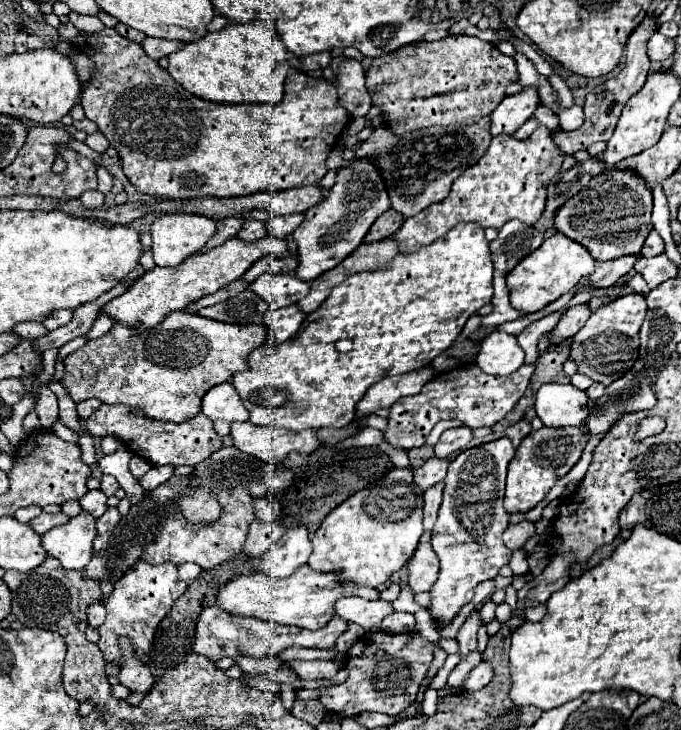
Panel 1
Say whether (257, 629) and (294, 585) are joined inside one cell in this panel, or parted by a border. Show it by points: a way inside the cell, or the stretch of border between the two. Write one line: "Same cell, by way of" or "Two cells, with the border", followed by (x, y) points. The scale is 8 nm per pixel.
Two cells, with the border (217, 604), (228, 613), (234, 615), (255, 617), (267, 622), (312, 631), (325, 627), (335, 616)

